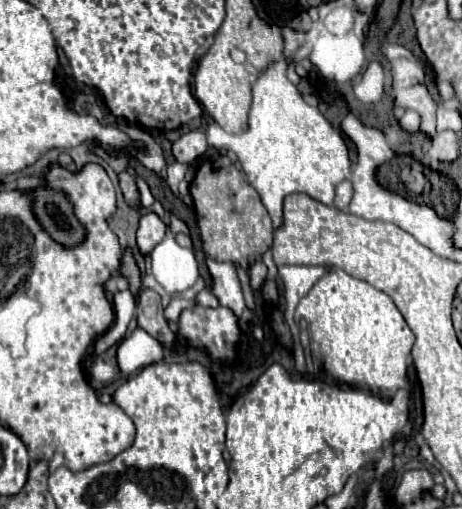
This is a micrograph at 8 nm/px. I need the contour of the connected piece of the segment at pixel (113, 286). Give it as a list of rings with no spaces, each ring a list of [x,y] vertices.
[[[114,275],[114,277],[106,283],[106,291],[108,291],[108,293],[118,293],[118,291],[126,290],[128,287],[128,281],[123,275]]]

